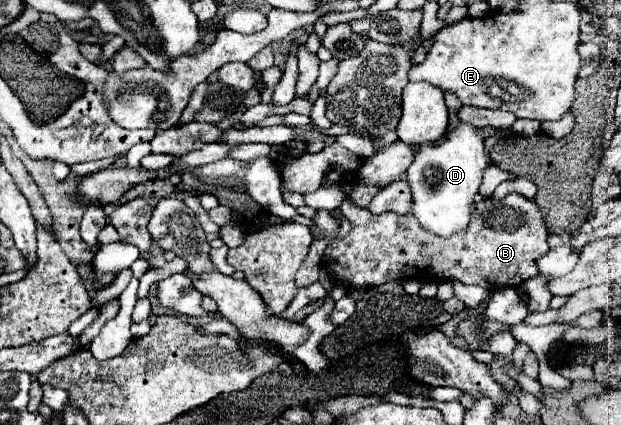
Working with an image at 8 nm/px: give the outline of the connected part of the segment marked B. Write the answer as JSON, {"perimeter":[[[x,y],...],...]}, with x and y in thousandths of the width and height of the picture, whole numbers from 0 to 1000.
{"perimeter":[[[816,459],[810,473],[781,468],[775,478],[765,478],[765,496],[758,506],[758,534],[749,548],[729,553],[726,562],[707,562],[704,553],[694,553],[675,534],[665,506],[636,506],[636,501],[617,501],[617,506],[597,506],[591,492],[572,482],[562,464],[549,478],[552,506],[565,520],[565,544],[552,562],[536,562],[523,600],[530,605],[530,638],[536,642],[536,661],[559,661],[562,675],[607,675],[620,666],[626,638],[649,647],[649,652],[678,652],[684,661],[700,661],[704,652],[729,652],[752,671],[771,671],[784,685],[800,685],[807,675],[836,675],[845,656],[865,647],[865,614],[884,591],[881,576],[881,539],[871,511],[868,487],[845,468],[842,459]]]}

